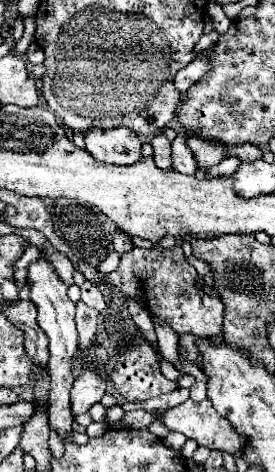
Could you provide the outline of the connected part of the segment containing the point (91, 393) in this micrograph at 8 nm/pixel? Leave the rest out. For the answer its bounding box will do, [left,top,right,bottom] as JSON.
[70,370,106,414]

